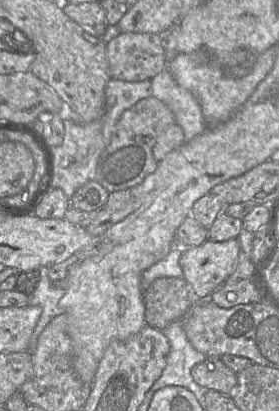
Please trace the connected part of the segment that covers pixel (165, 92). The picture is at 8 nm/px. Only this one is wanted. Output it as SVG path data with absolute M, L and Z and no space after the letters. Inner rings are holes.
M165 68L151 79L152 96L163 101L173 112L175 122L183 129L185 142L206 130L206 121L196 97L181 87Z

